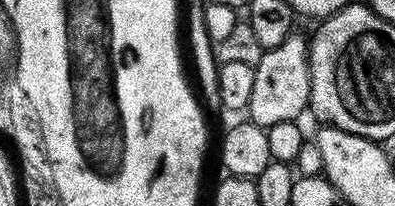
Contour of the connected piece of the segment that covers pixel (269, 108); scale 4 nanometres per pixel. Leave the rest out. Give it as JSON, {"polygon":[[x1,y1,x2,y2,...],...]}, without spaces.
{"polygon":[[291,34,279,47,263,50,258,66,254,68,256,82,248,108,249,122,258,127,271,127,301,120,302,110,310,105,310,53,305,38]]}

